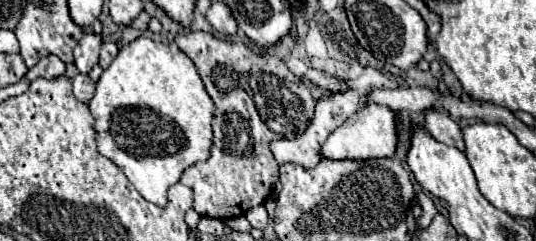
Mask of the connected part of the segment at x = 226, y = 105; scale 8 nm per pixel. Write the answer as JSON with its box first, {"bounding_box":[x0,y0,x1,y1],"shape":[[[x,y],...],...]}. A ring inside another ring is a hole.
{"bounding_box":[175,31,315,219],"shape":[[[203,31],[181,33],[175,43],[195,63],[217,105],[211,157],[185,169],[181,183],[191,187],[193,209],[201,217],[231,219],[245,215],[251,207],[265,203],[279,179],[279,165],[269,143],[303,133],[311,123],[315,99],[309,85],[297,79],[279,57],[255,53],[243,43],[227,43]]]}

